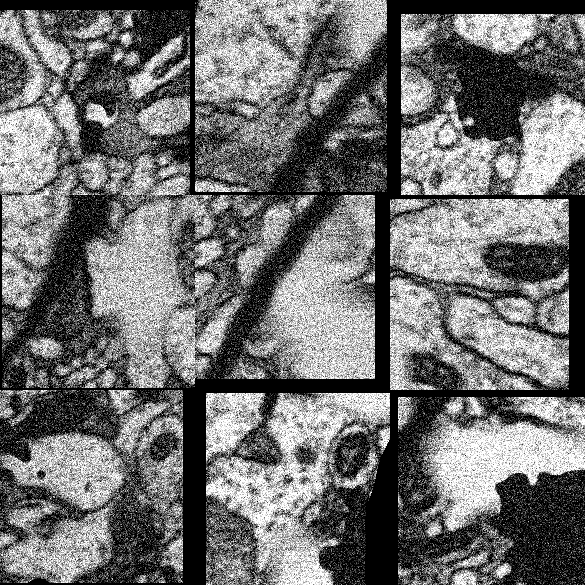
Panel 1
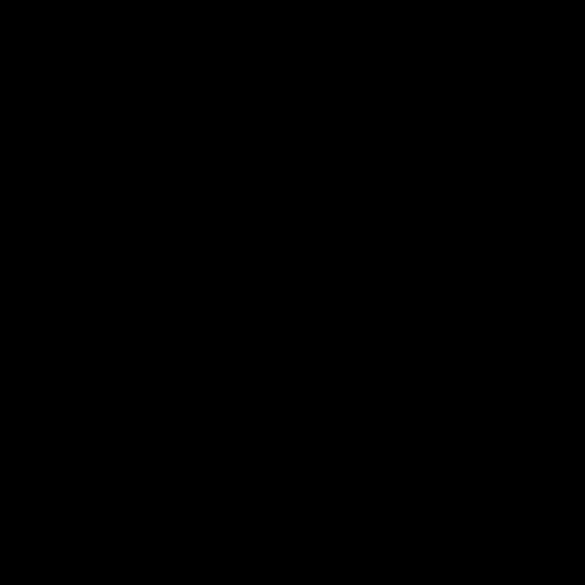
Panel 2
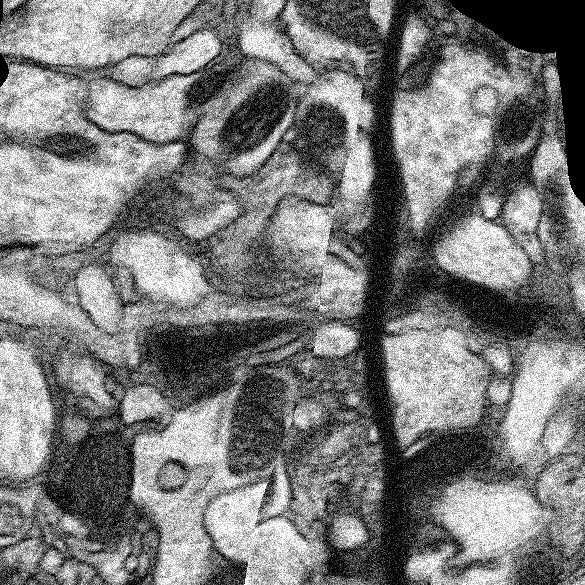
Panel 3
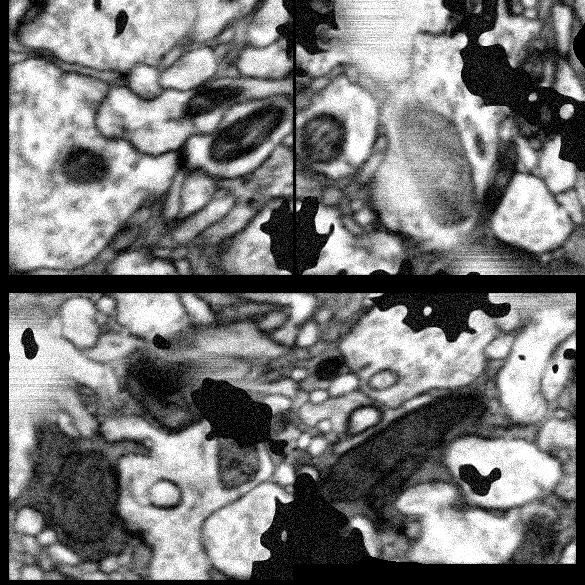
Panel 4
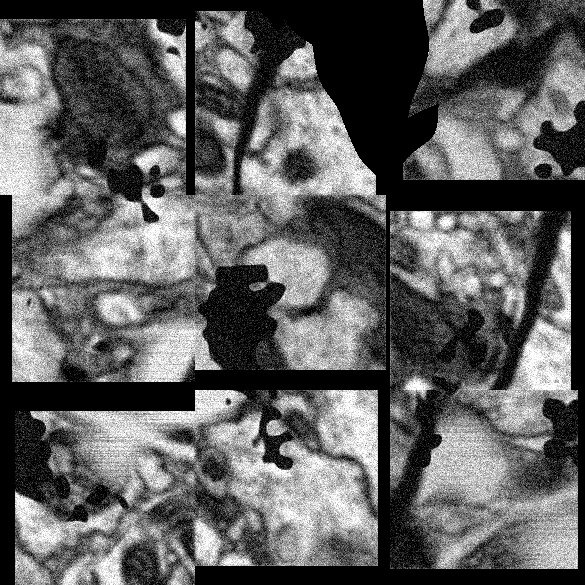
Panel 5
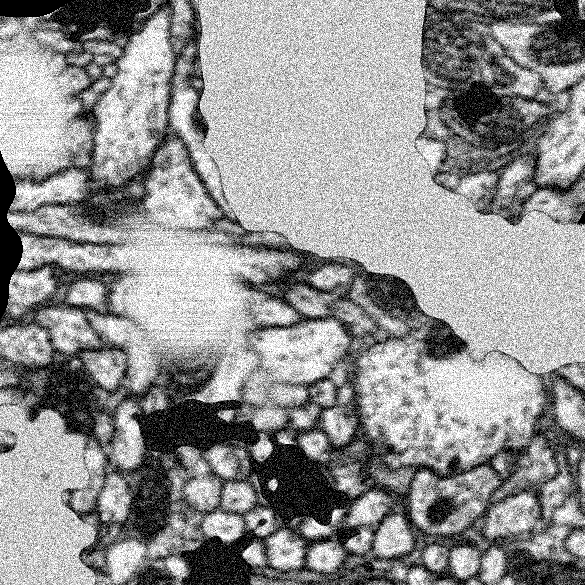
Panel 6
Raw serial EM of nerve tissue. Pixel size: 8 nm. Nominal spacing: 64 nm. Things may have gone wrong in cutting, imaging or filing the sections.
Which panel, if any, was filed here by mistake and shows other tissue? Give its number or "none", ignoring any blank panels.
6

